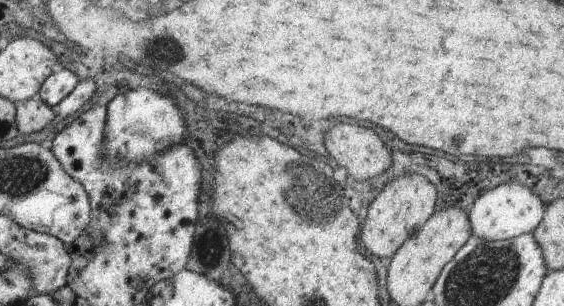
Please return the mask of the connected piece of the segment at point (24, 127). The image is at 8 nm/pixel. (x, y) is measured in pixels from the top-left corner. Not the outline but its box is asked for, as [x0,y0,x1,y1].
[17,96,57,133]

